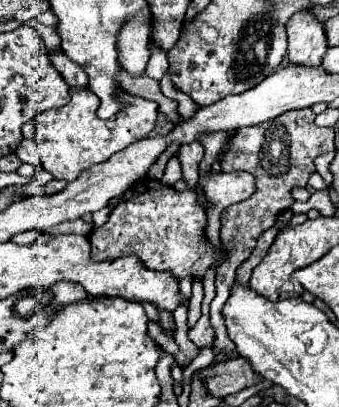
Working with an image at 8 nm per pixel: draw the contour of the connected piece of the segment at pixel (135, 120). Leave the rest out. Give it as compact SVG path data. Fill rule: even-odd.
M70 90L70 102L62 108L40 112L36 122L36 144L40 148L42 166L54 176L62 178L66 182L72 182L78 178L80 172L88 170L94 164L100 164L108 160L114 152L122 150L124 146L142 140L148 132L154 130L156 118L158 118L158 104L152 100L144 100L138 96L130 96L127 92L118 92L118 102L126 102L120 114L116 114L110 120L100 120L96 116L98 110L98 98L88 90Z

